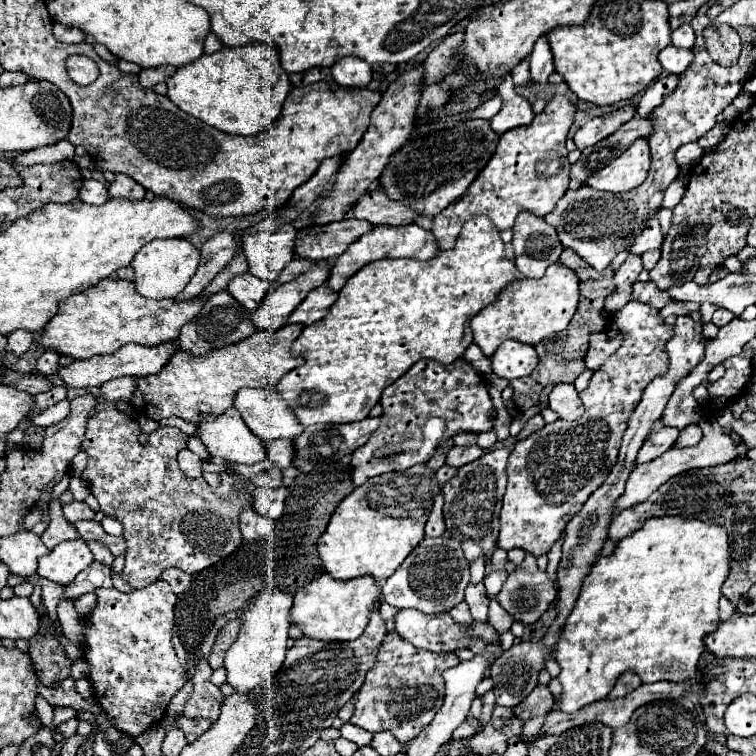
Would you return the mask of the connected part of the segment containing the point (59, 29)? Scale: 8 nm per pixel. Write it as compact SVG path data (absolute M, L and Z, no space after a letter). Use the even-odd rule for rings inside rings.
M59 23L53 25L53 37L61 43L83 43L87 39L75 27L65 27L65 25L59 25Z

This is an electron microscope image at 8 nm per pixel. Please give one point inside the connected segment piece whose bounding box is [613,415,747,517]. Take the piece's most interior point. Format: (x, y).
(716, 447)

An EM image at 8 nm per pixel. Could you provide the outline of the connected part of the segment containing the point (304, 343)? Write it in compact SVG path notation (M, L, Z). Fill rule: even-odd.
M479 215L479 217L473 217L469 219L465 225L463 225L463 231L455 243L453 249L449 251L439 251L433 259L429 261L415 261L415 259L383 259L383 261L373 261L369 265L365 265L363 269L359 269L349 281L347 285L339 291L339 299L337 303L329 309L329 313L303 329L301 337L293 343L293 353L305 357L305 365L303 367L297 367L293 371L289 371L281 383L277 385L277 391L281 393L281 397L289 403L289 407L295 411L295 415L299 417L301 425L303 427L309 427L309 425L315 425L315 423L353 423L353 421L361 421L369 415L369 411L373 409L373 405L379 401L383 389L387 385L391 385L397 377L401 377L411 365L415 365L417 361L421 359L435 359L439 363L453 363L459 355L465 353L465 349L473 343L473 335L471 335L471 329L469 329L469 321L471 317L475 317L481 309L485 309L487 305L495 303L499 293L511 285L515 279L519 279L519 273L517 273L517 267L513 261L509 261L505 257L505 243L501 241L501 235L497 231L497 227L493 227L493 221L485 215Z

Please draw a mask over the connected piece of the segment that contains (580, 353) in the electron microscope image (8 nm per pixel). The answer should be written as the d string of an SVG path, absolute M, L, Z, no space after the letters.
M563 249L559 263L573 269L579 277L579 289L581 289L579 309L577 309L575 317L571 319L569 327L565 331L559 331L557 335L547 337L547 339L543 339L541 343L535 345L535 349L541 357L541 363L537 365L537 369L529 377L523 377L523 379L517 379L517 381L509 383L509 387L513 387L513 403L519 411L525 411L525 409L537 405L541 391L549 383L573 383L585 369L585 353L589 349L591 333L603 331L605 325L607 325L605 319L601 317L601 309L603 309L605 297L615 289L613 281L611 281L613 279L613 269L607 267L605 271L595 271L593 267L589 267L585 263L585 259L581 259L575 251L569 251L569 249Z

